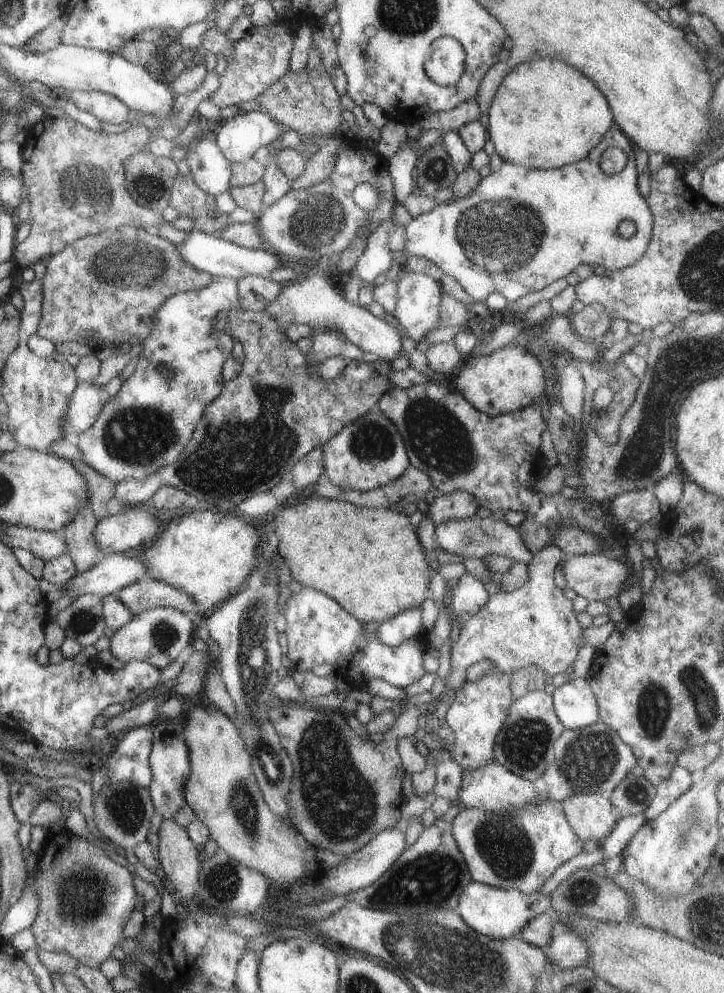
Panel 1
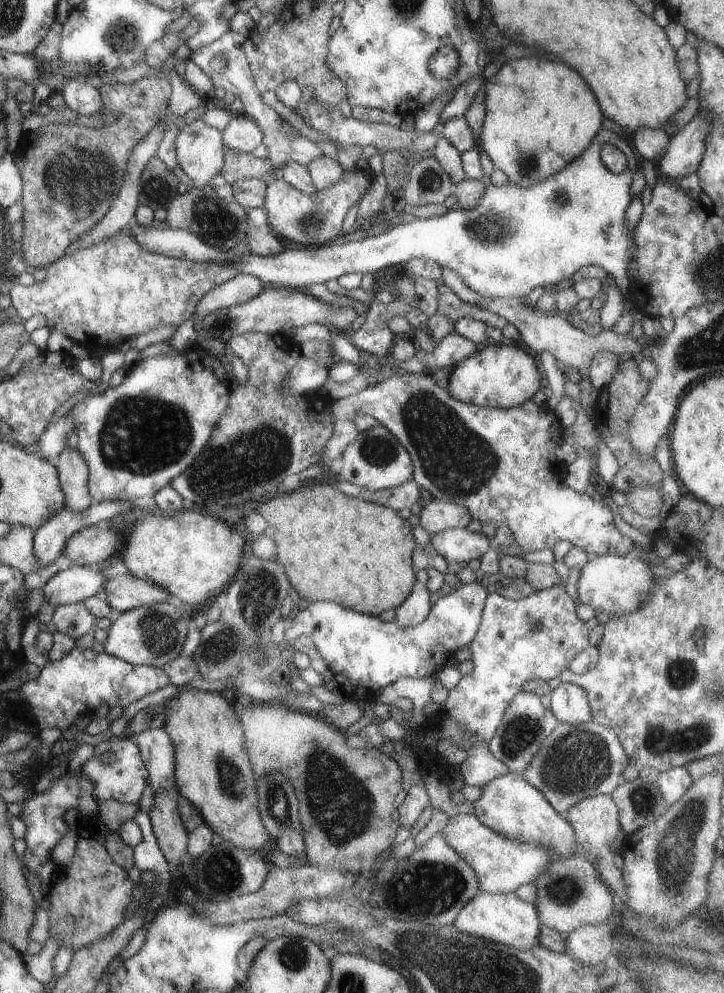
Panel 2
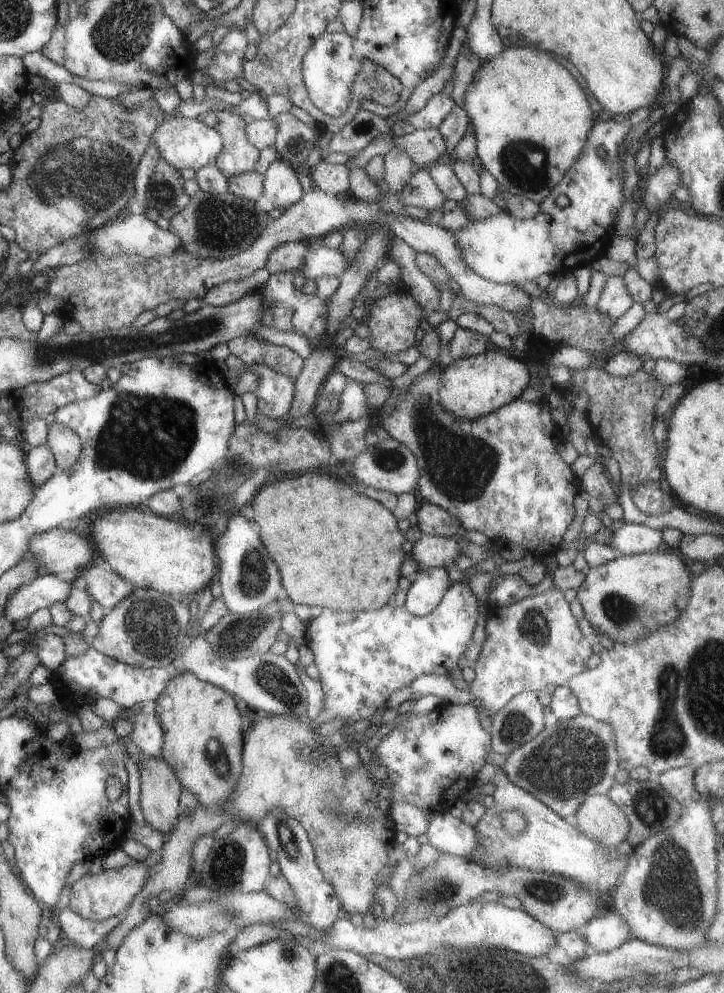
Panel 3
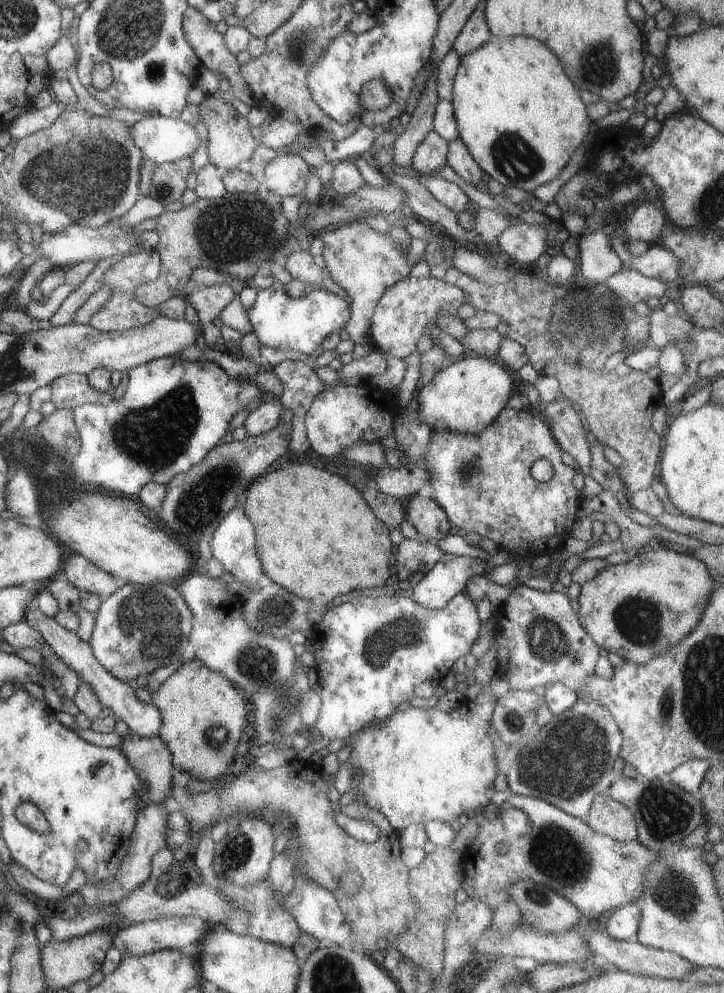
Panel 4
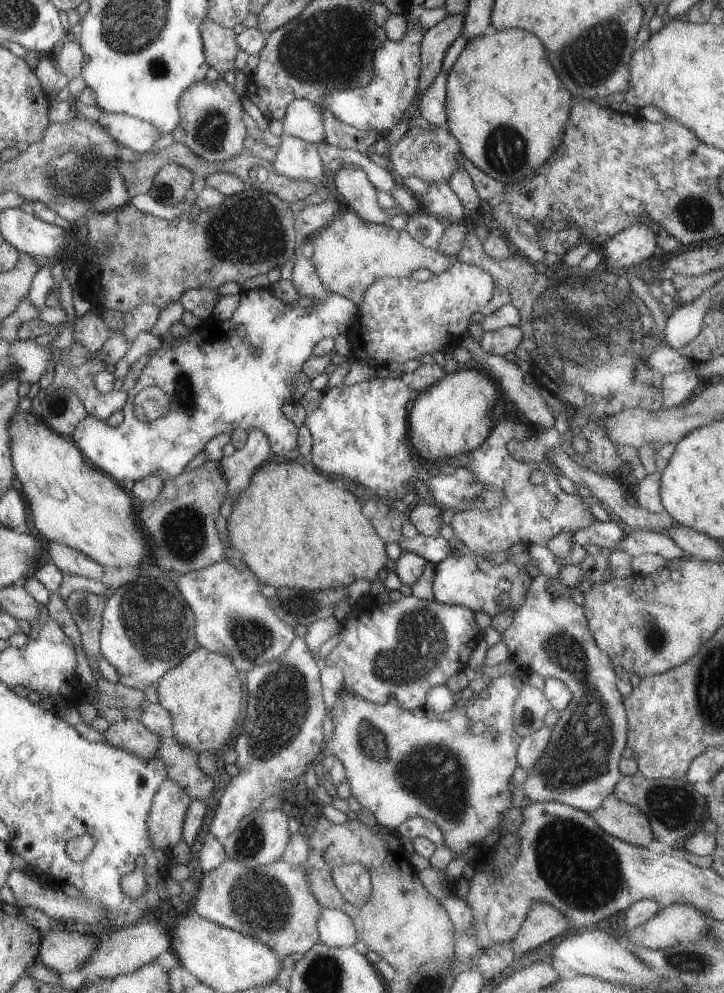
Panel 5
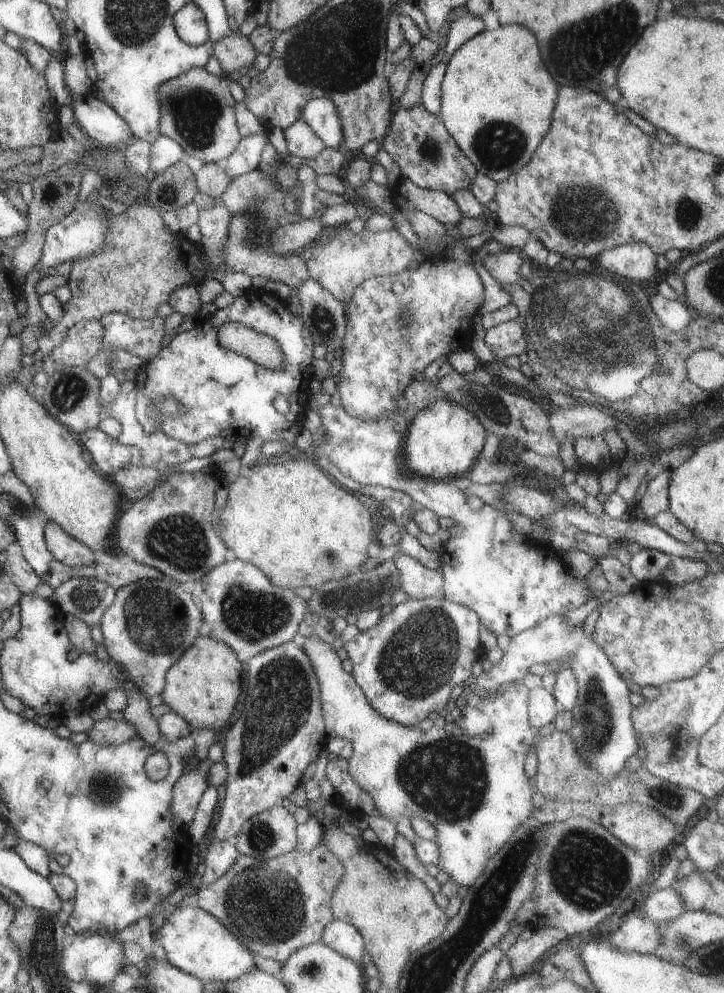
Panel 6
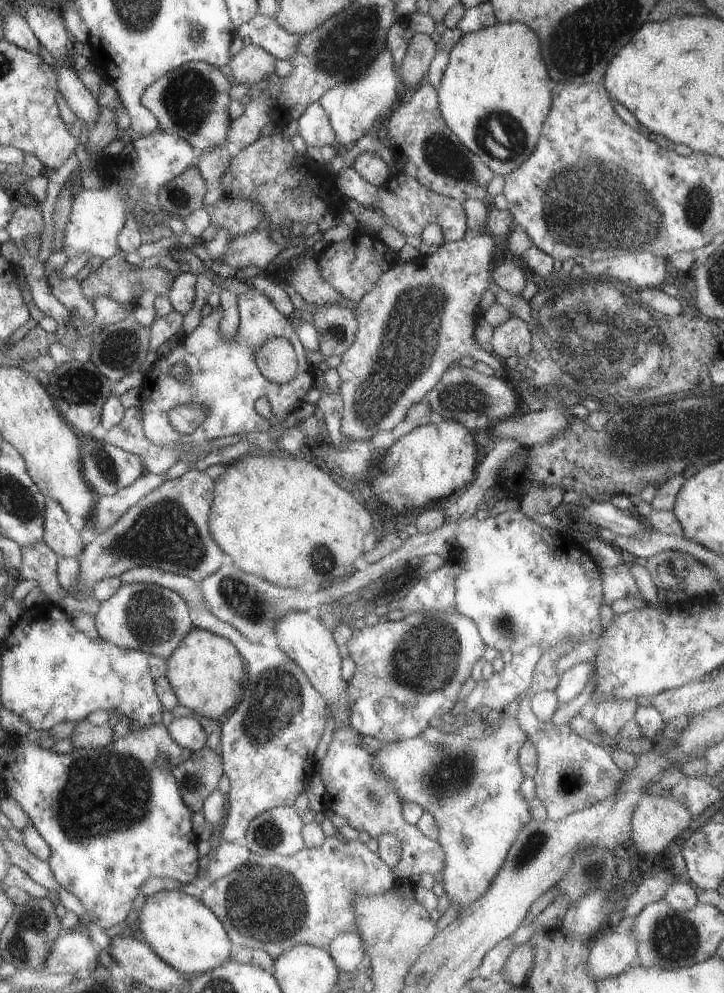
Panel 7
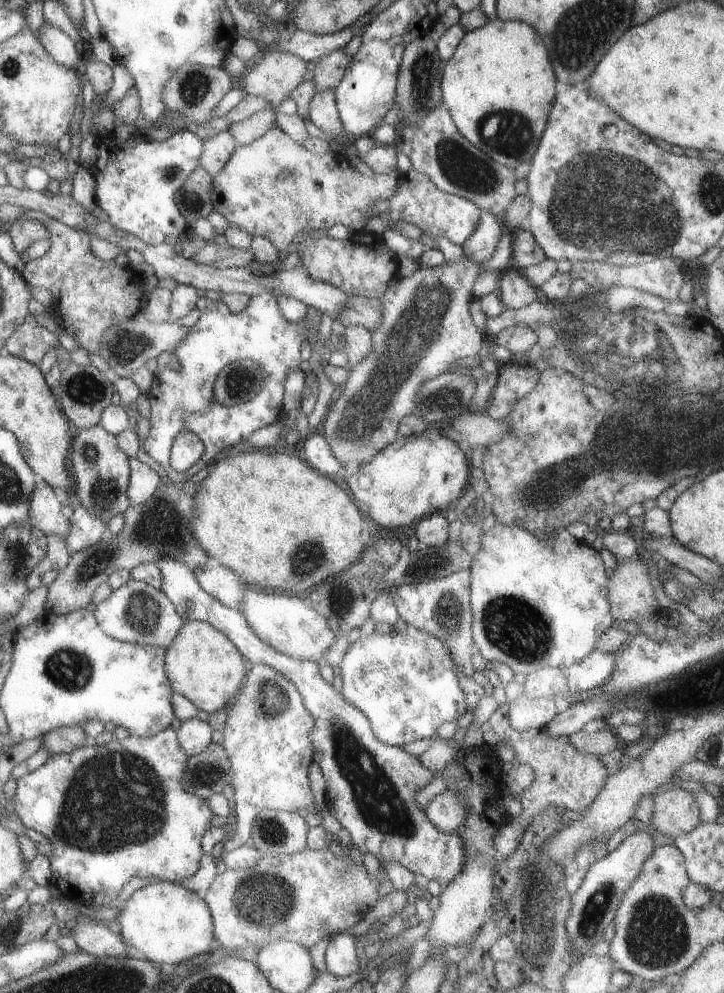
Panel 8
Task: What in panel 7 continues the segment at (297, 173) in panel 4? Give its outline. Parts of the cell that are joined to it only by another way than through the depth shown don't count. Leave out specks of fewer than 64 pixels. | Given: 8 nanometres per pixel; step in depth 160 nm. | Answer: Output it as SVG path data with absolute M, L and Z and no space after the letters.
M312 102L297 118L297 134L304 140L306 146L334 146L334 132L329 124L326 112Z

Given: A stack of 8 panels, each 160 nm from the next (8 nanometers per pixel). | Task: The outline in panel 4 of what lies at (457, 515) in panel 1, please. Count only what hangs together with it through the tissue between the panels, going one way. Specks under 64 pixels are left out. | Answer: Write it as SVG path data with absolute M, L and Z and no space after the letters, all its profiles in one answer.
M414 496L407 502L404 512L422 538L438 541L450 534L447 515L434 500Z

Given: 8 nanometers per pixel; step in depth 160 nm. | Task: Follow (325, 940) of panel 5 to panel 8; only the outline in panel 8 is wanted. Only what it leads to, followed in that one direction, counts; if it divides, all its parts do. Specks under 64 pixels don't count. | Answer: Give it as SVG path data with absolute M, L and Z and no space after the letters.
M333 935L324 951L324 968L333 976L347 976L358 970L355 940L351 936Z

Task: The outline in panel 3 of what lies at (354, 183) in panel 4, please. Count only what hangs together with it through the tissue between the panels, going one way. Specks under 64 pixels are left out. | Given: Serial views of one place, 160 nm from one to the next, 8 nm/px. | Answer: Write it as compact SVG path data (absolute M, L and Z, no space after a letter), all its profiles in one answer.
M320 160L306 172L310 182L321 192L333 196L346 195L348 190L348 174L350 169L347 168L345 162L327 164Z

